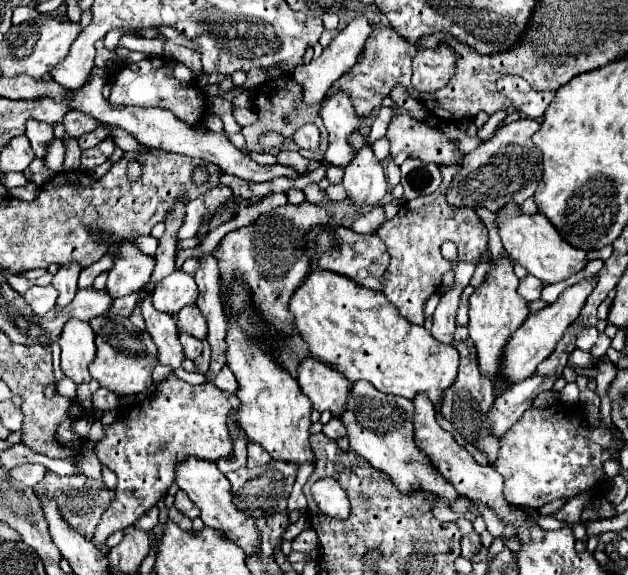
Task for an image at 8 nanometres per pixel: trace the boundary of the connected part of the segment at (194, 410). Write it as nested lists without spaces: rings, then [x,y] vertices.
[[[170,373],[160,383],[154,399],[130,407],[130,413],[122,415],[110,427],[104,427],[106,437],[96,443],[96,455],[118,475],[118,485],[114,501],[96,527],[92,539],[96,549],[106,545],[110,533],[136,523],[140,515],[152,509],[152,505],[166,495],[174,481],[174,467],[186,455],[218,461],[232,453],[226,419],[238,409],[238,405],[240,401],[236,395],[224,393],[212,383],[190,385]]]

